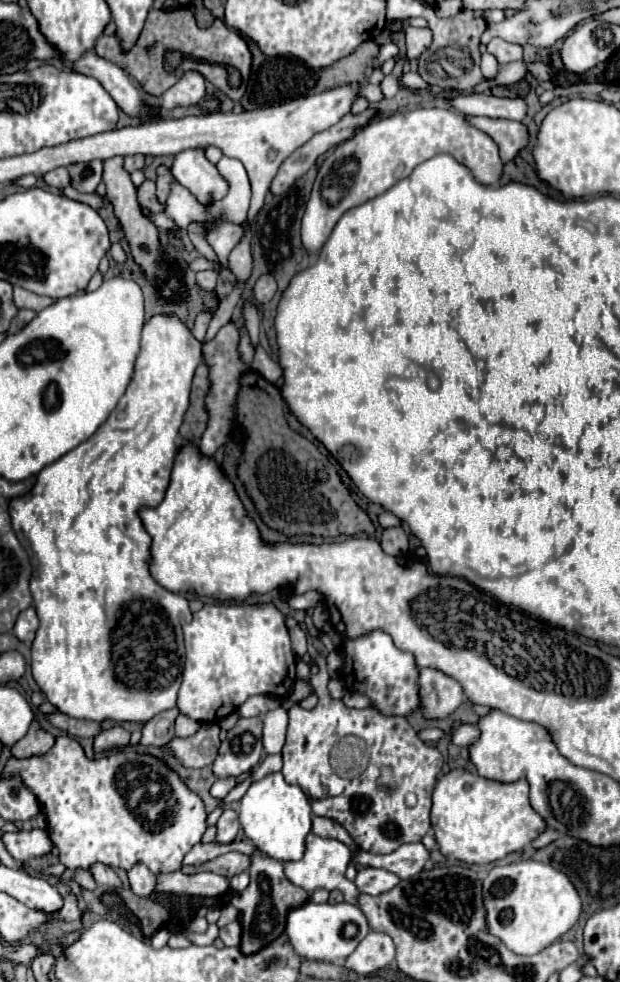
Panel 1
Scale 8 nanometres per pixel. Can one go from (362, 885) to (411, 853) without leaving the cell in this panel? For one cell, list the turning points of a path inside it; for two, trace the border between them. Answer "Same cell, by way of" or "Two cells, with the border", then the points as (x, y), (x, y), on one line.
Two cells, with the border (358, 867), (382, 868), (383, 870), (393, 872), (393, 874), (396, 874), (400, 878), (400, 880)

